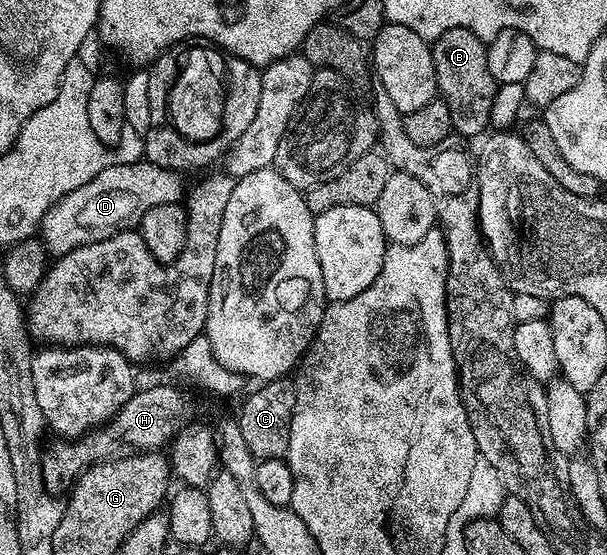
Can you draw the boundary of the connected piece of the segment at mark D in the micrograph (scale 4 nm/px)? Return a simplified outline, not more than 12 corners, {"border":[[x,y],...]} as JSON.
{"border":[[112,163],[48,210],[51,258],[183,200],[179,170]]}

